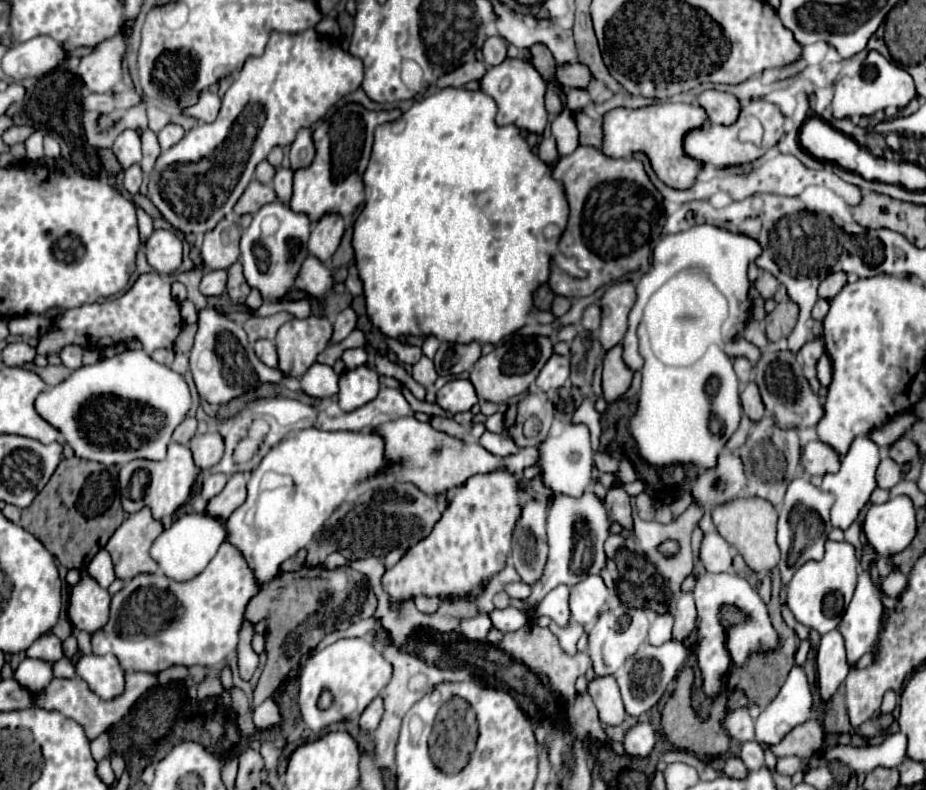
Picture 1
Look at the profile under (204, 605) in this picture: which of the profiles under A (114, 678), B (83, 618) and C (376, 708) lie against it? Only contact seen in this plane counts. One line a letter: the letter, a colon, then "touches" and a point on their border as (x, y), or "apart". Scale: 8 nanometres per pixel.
A: touches (99, 654)
B: touches (109, 608)
C: apart

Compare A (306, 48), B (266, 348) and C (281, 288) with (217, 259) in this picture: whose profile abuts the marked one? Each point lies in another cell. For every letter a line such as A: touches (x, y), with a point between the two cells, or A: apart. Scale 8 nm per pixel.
A: touches (214, 226)
B: apart
C: touches (239, 243)

